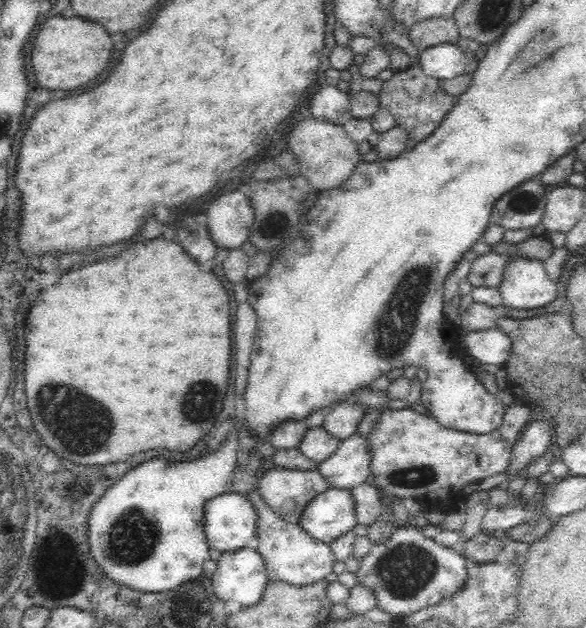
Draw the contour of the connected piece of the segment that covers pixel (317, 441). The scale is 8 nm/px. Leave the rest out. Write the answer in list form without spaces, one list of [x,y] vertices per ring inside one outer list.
[[[321,426],[308,429],[298,449],[303,452],[303,455],[306,455],[306,458],[320,463],[336,453],[342,441],[341,437],[332,435]]]

